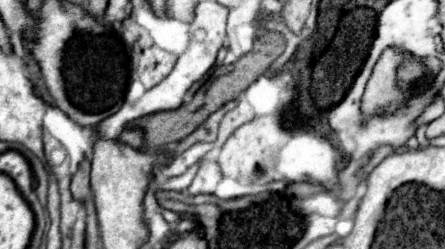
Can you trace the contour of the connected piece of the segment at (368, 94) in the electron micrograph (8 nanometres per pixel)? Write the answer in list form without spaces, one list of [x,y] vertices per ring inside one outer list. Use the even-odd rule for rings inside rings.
[[[390,48],[378,60],[374,74],[368,80],[366,92],[362,96],[360,110],[362,110],[364,118],[392,114],[400,108],[402,92],[396,86],[396,70],[402,62],[402,56],[408,56],[408,54],[400,54]]]

